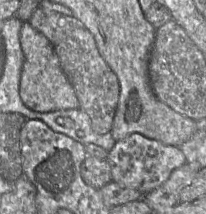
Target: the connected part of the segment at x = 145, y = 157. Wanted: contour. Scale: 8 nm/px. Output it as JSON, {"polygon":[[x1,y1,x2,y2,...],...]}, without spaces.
{"polygon":[[139,133,116,141,108,153,107,161,111,168,112,181,143,195,160,187,174,170,186,164,185,155,179,147,164,144]]}

